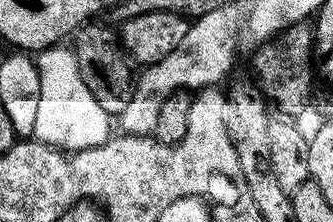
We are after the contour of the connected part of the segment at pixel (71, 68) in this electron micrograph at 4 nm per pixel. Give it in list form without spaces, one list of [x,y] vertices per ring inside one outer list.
[[[65,45],[46,47],[36,56],[35,62],[39,69],[39,110],[32,138],[63,152],[104,145],[111,136],[111,116],[103,111],[84,85],[74,52]]]

